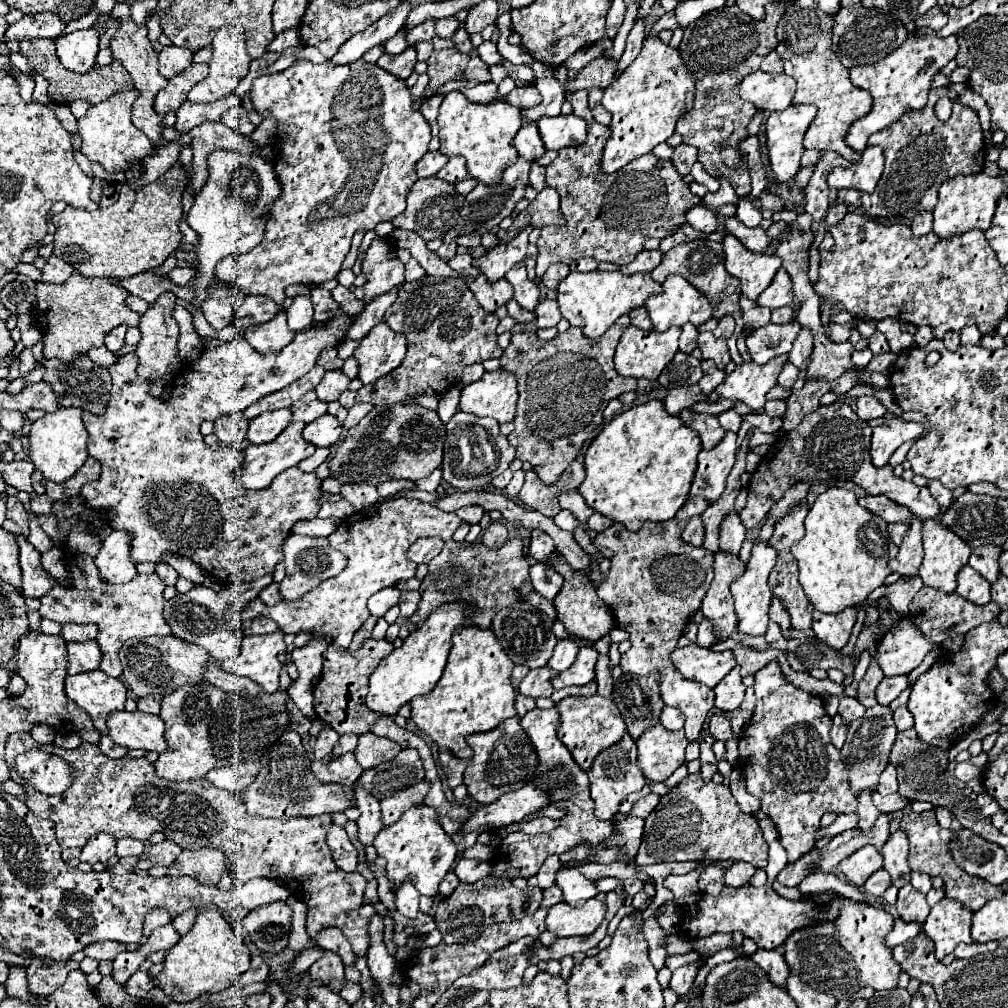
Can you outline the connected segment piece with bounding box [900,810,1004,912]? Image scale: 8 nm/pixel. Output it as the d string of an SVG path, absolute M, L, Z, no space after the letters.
M924 810L924 812L908 812L904 814L904 818L900 820L900 830L908 836L908 842L910 842L910 868L914 872L924 872L928 876L940 876L944 880L944 890L946 890L946 896L950 900L958 900L964 908L970 908L972 912L980 910L988 900L994 900L994 898L1002 898L1004 896L1004 890L1002 886L996 886L996 884L990 884L988 880L982 880L978 876L970 876L966 874L956 862L954 858L950 856L950 840L956 836L954 830L946 830L946 828L940 828L940 824L936 822L936 816L934 816L934 810Z

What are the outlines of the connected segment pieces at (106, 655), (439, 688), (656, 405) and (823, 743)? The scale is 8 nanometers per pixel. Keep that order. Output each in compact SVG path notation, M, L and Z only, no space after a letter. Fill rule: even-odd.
M78 518L78 522L72 526L72 530L66 538L66 544L64 544L64 554L70 564L72 584L70 586L54 584L50 588L50 592L40 598L40 602L42 602L40 614L44 618L56 620L60 624L94 622L100 630L96 636L100 650L102 650L100 670L112 678L118 678L122 674L118 652L128 638L172 634L170 626L162 618L162 608L166 602L162 592L164 592L166 584L160 580L158 574L136 574L134 580L130 580L128 584L110 584L110 582L102 580L100 572L94 564L100 546L102 546L102 540L96 534L92 534L92 526Z
M478 626L458 628L452 634L452 650L442 678L438 680L434 690L410 700L410 708L412 708L410 718L422 732L426 732L438 744L438 748L448 748L456 758L472 758L472 750L466 744L466 736L476 732L490 732L496 726L500 726L504 720L516 716L516 708L514 708L516 690L510 684L512 668L514 662L508 658L508 654L502 650L502 646L498 644L498 640L490 630L480 630Z
M660 400L632 406L614 416L588 446L584 456L586 478L578 492L592 510L630 530L638 530L648 520L670 520L688 500L700 450L698 432L682 424L678 416L666 414Z
M776 660L754 674L754 690L756 708L740 736L738 764L744 766L748 794L760 798L762 812L766 812L766 816L774 822L780 834L780 844L788 852L788 862L796 862L814 846L814 830L820 826L822 814L852 814L856 812L858 798L846 788L844 762L840 758L840 752L830 742L828 730L832 726L832 718L826 714L822 698L806 694L804 690L790 684Z

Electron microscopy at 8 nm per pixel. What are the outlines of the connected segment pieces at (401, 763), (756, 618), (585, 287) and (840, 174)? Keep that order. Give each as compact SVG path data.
M408 748L398 752L392 760L382 762L370 770L364 770L358 778L358 784L364 786L366 792L370 792L374 798L384 800L386 796L392 796L394 792L400 792L402 788L408 788L410 784L424 780L424 768L422 760L416 750Z
M758 542L752 548L752 556L750 556L750 562L746 566L746 572L742 574L742 578L734 580L734 584L730 586L730 592L732 592L732 598L734 598L734 610L736 610L736 616L738 616L738 632L740 634L762 636L768 628L768 608L770 608L770 602L772 602L772 592L770 592L766 580L768 580L770 570L774 568L774 564L776 564L774 548L770 544Z
M594 270L594 272L570 272L560 284L558 284L558 306L560 306L560 312L562 316L572 324L572 326L578 326L582 328L584 336L588 338L598 338L602 336L622 314L628 314L630 310L634 308L640 308L644 306L646 298L654 292L662 292L662 286L658 282L652 280L650 274L632 274L632 276L626 276L622 272L600 272L600 270Z
M872 146L862 152L862 158L852 164L850 168L834 168L828 174L828 186L842 190L842 188L856 188L860 192L874 192L884 166L882 148Z

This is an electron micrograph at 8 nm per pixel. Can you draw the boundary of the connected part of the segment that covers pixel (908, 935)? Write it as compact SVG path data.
M894 920L894 928L886 934L886 946L888 948L894 948L896 944L902 944L906 940L912 940L914 936L920 934L920 928L918 924L914 922L904 922L904 920Z

